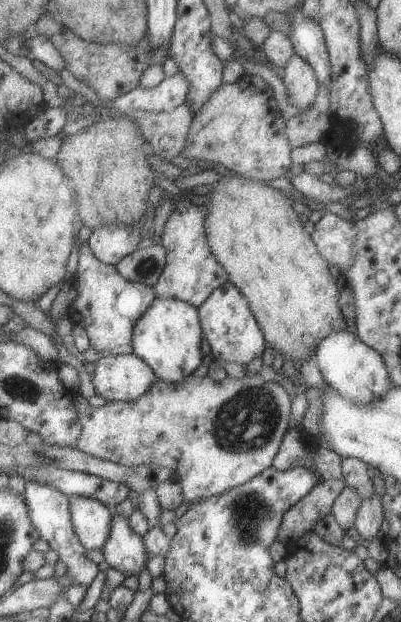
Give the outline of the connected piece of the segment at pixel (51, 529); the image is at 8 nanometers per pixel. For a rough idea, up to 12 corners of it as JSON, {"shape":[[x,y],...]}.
{"shape":[[37,481],[22,494],[32,527],[87,588],[99,571],[74,534],[70,497]]}

